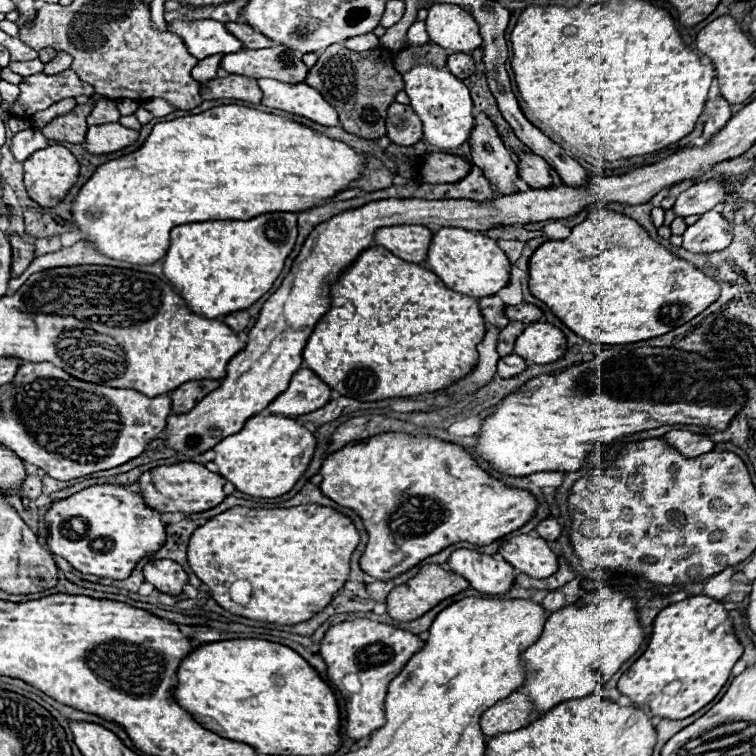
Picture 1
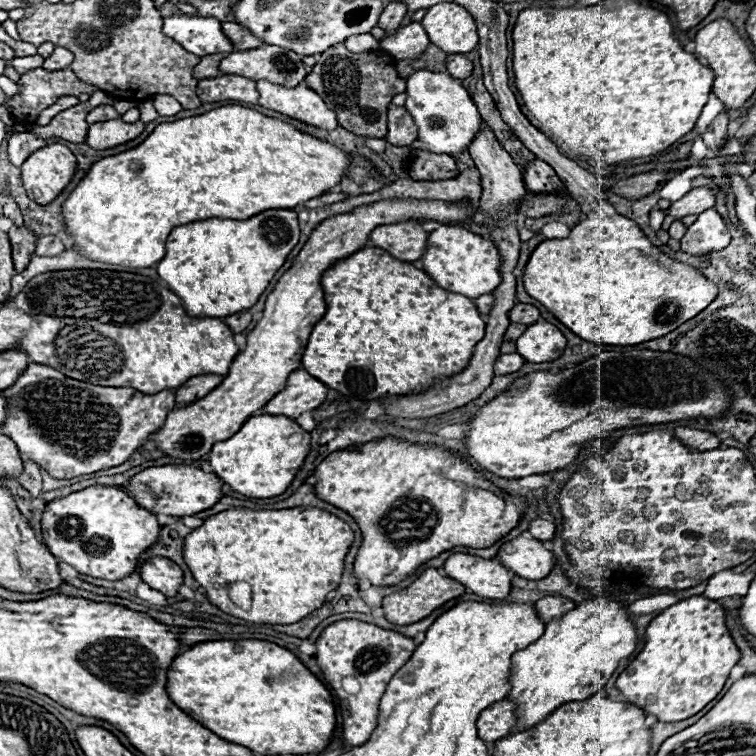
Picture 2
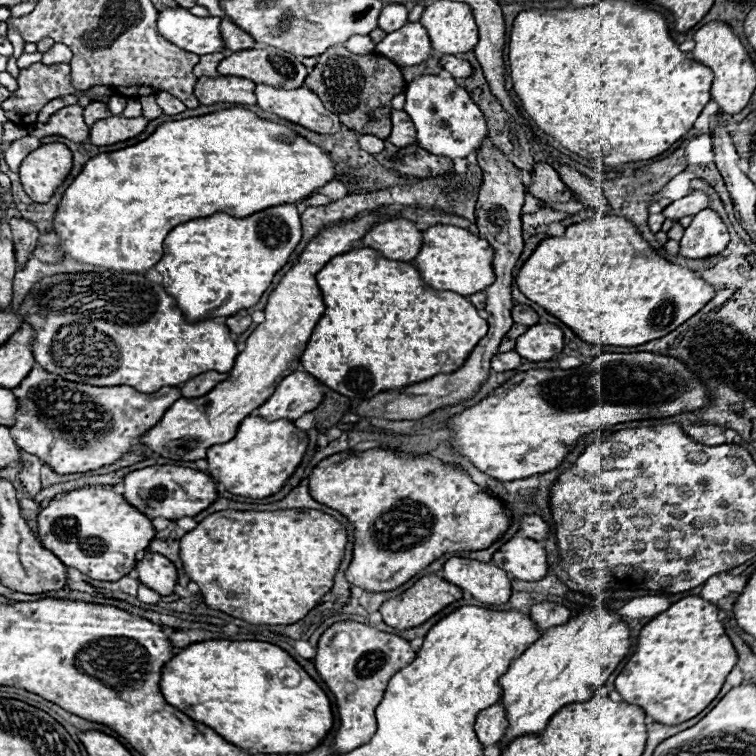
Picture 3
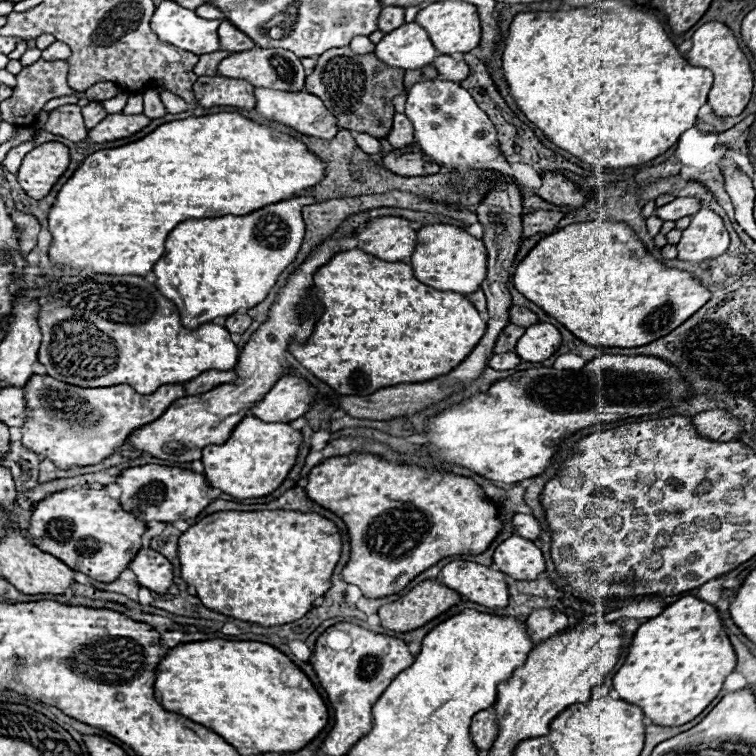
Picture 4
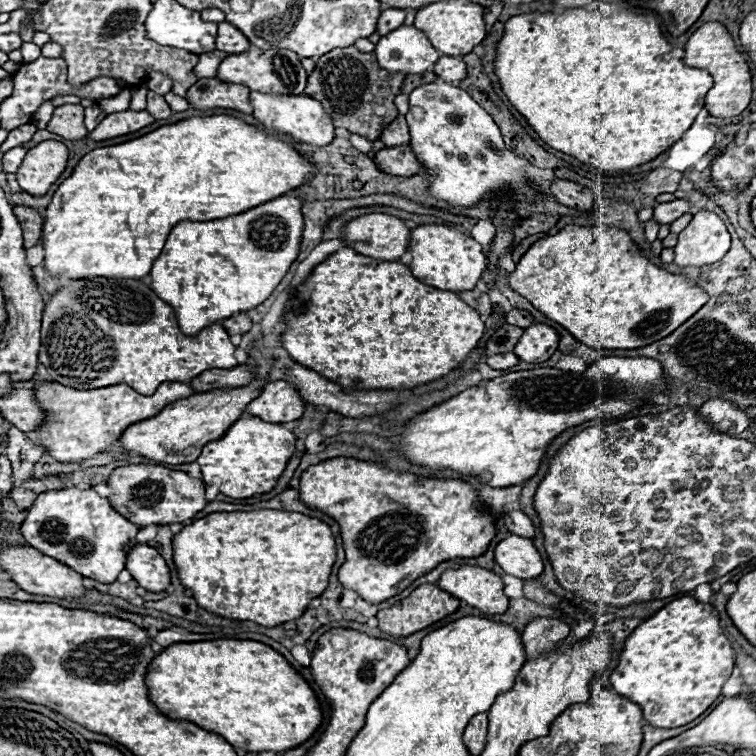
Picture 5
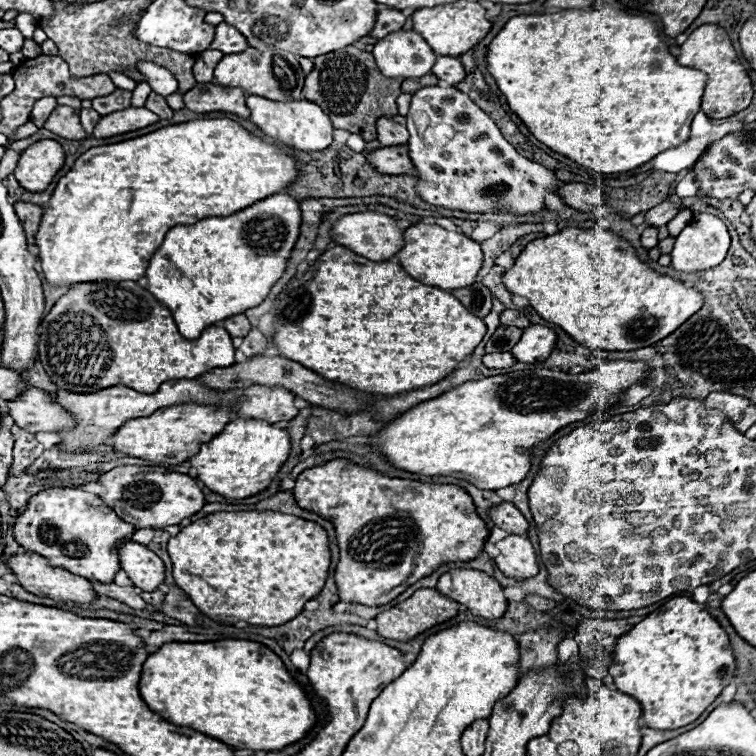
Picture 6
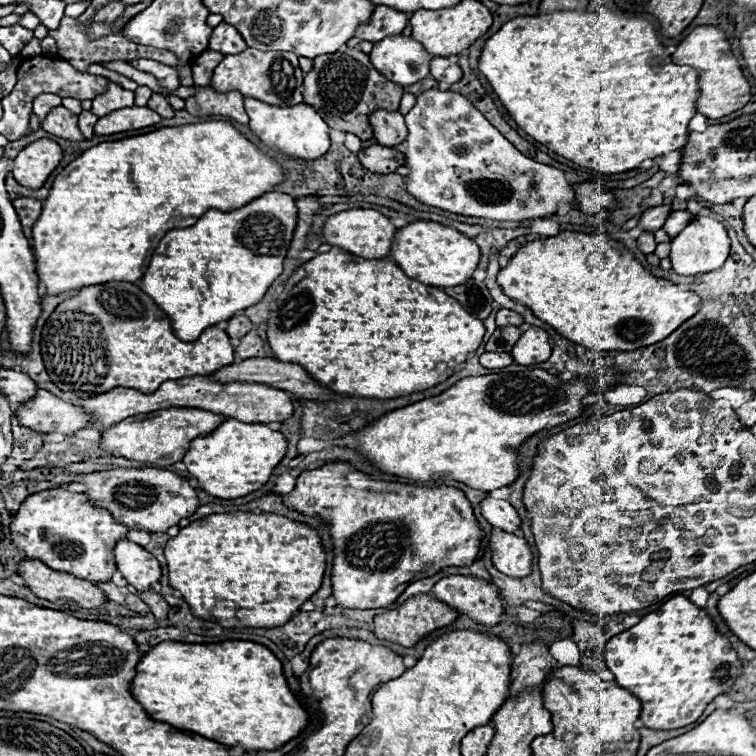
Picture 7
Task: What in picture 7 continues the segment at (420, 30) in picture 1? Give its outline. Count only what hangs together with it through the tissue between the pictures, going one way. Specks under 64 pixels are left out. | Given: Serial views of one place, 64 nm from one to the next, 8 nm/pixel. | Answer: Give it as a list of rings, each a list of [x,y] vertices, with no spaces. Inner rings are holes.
[[[388,36],[374,44],[370,60],[388,80],[408,86],[430,74],[432,56],[412,36]]]

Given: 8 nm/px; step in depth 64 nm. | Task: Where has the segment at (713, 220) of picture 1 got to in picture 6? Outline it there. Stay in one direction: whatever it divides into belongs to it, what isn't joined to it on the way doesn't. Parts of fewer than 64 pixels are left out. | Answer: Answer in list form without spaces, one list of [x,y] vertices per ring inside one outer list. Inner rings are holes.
[[[696,214],[676,236],[672,266],[680,272],[708,270],[718,266],[730,248],[726,224],[714,214]]]

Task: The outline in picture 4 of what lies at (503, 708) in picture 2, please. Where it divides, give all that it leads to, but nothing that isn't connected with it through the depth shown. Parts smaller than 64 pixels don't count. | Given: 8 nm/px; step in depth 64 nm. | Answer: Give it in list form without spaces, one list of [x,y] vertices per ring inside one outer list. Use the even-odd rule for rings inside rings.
[[[494,708],[482,710],[472,718],[470,736],[474,738],[474,744],[478,750],[488,750],[494,744],[494,740],[498,738],[498,724],[494,716]]]

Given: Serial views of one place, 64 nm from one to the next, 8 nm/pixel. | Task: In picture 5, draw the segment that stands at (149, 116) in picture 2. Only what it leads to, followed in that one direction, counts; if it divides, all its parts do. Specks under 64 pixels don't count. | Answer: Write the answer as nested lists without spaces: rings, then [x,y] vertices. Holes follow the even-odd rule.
[[[148,92],[148,106],[146,112],[150,112],[154,118],[168,118],[172,114],[170,106],[166,104],[164,96],[158,96],[156,92]]]

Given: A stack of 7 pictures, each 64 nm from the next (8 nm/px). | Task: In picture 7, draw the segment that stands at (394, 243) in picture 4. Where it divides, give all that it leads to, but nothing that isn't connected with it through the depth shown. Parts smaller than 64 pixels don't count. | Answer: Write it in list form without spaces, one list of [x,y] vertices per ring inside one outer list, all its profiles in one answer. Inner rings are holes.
[[[346,210],[328,218],[322,230],[322,240],[324,244],[338,246],[354,256],[362,256],[366,260],[378,260],[378,258],[390,256],[396,230],[398,228],[390,222],[390,218],[386,218],[376,210]]]

